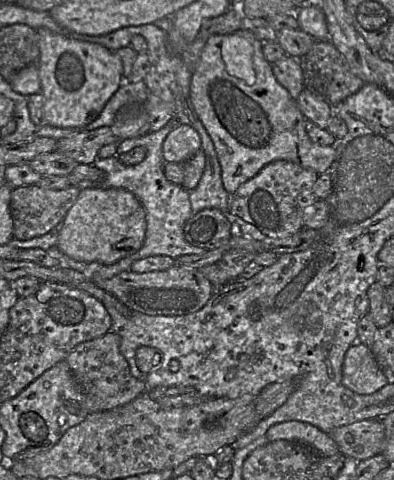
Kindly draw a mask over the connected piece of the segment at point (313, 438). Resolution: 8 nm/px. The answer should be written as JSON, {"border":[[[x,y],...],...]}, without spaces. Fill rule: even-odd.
{"border":[[[291,421],[274,425],[266,433],[266,437],[270,442],[285,440],[299,443],[324,456],[341,454],[328,433],[306,422]]]}

